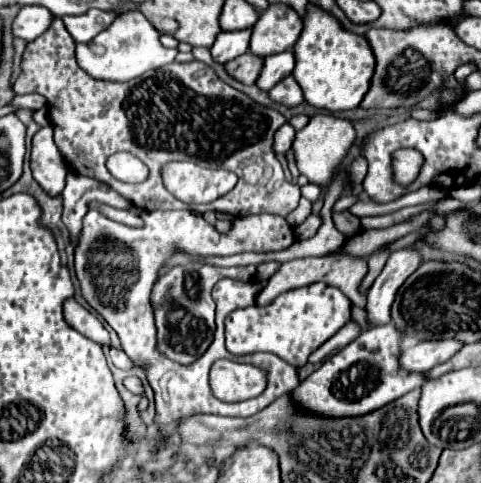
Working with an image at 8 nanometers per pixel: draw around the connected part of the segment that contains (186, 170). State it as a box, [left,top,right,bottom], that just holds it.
[163,161,237,203]

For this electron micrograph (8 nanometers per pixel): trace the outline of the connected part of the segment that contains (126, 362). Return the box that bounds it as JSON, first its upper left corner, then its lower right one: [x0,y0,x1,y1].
[111,349,137,371]

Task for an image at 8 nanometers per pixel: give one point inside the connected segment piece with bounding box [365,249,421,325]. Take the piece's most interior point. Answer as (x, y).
(402, 263)

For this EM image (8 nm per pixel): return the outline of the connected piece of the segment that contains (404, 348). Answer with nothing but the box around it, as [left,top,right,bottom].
[399,329,459,373]

